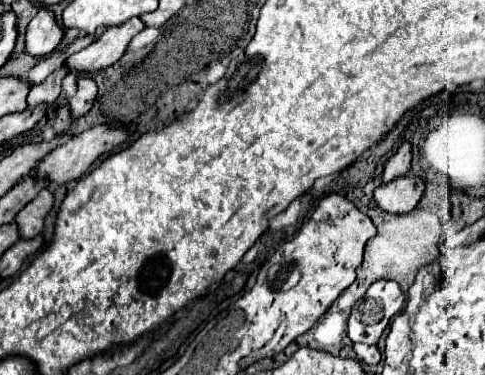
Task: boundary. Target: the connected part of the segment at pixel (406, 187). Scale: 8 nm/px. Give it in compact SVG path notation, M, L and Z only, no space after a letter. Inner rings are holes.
M405 175L399 177L387 185L381 185L375 189L375 201L383 211L389 213L409 213L415 209L415 205L423 197L425 183L421 177Z

